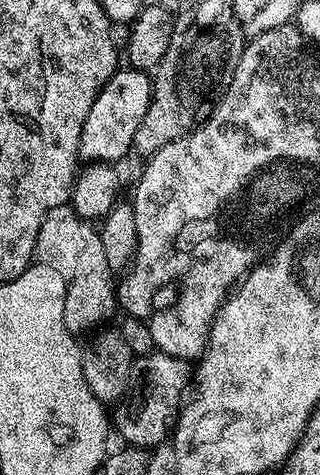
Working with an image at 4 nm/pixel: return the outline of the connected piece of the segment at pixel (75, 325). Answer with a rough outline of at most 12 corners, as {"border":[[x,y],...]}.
{"border":[[65,203],[40,225],[36,259],[63,277],[74,337],[117,310],[98,229]]}

